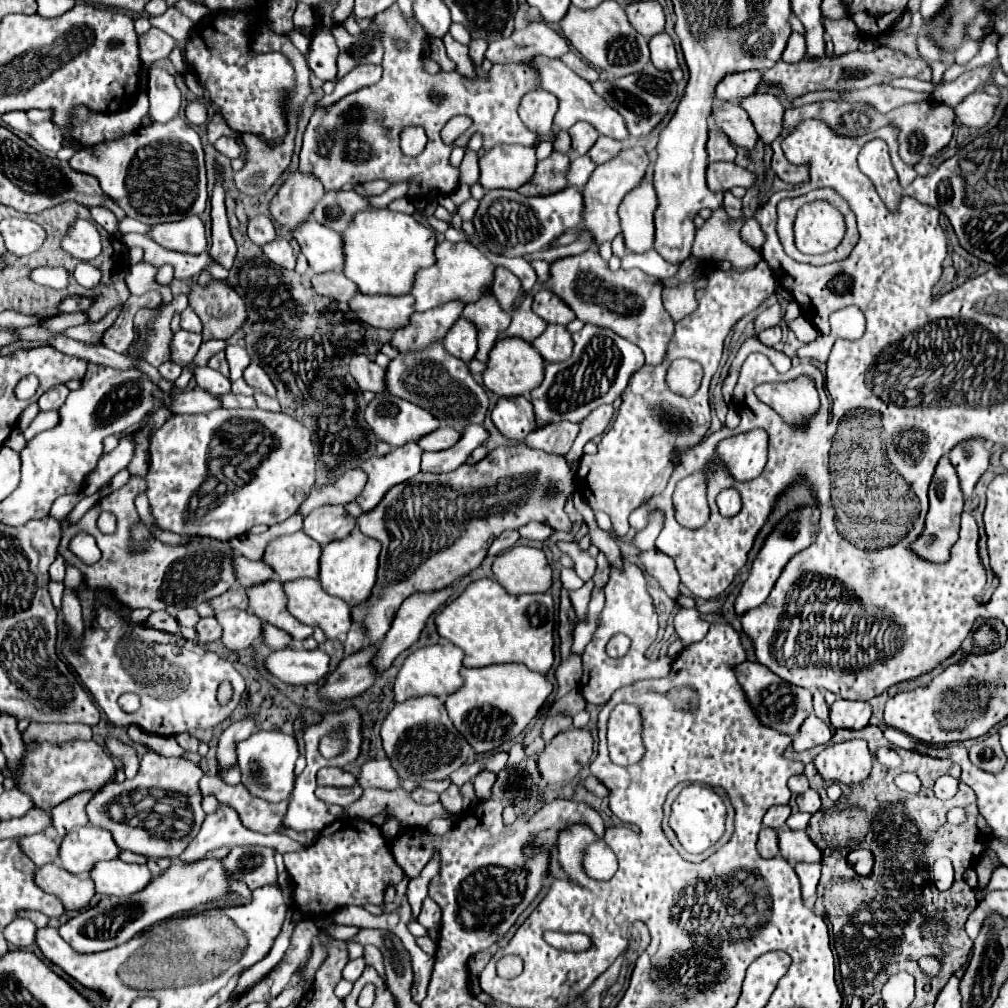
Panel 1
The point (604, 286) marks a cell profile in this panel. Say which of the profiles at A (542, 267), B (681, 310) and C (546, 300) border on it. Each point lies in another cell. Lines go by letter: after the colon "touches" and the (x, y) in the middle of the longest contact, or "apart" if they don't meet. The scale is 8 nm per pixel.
A: touches (548, 276)
B: touches (668, 313)
C: touches (561, 299)

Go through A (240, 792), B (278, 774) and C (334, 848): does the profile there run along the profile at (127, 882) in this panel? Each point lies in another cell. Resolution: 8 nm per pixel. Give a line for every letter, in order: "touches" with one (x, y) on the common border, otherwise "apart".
A: apart
B: apart
C: apart

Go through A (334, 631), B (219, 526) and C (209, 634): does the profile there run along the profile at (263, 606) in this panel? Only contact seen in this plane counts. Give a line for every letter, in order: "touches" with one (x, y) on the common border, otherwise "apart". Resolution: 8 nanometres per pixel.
A: touches (290, 613)
B: apart
C: apart

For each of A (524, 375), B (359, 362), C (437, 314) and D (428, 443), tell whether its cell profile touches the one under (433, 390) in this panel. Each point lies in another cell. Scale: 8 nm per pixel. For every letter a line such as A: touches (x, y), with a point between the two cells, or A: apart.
A: touches (484, 387)
B: touches (383, 380)
C: touches (420, 349)
D: touches (451, 426)

